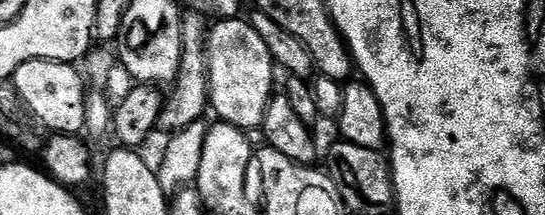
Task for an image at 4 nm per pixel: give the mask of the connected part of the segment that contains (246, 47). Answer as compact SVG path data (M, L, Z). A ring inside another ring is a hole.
M242 17L219 20L207 36L210 107L221 122L243 131L261 128L274 95L276 66L271 52L251 22Z

